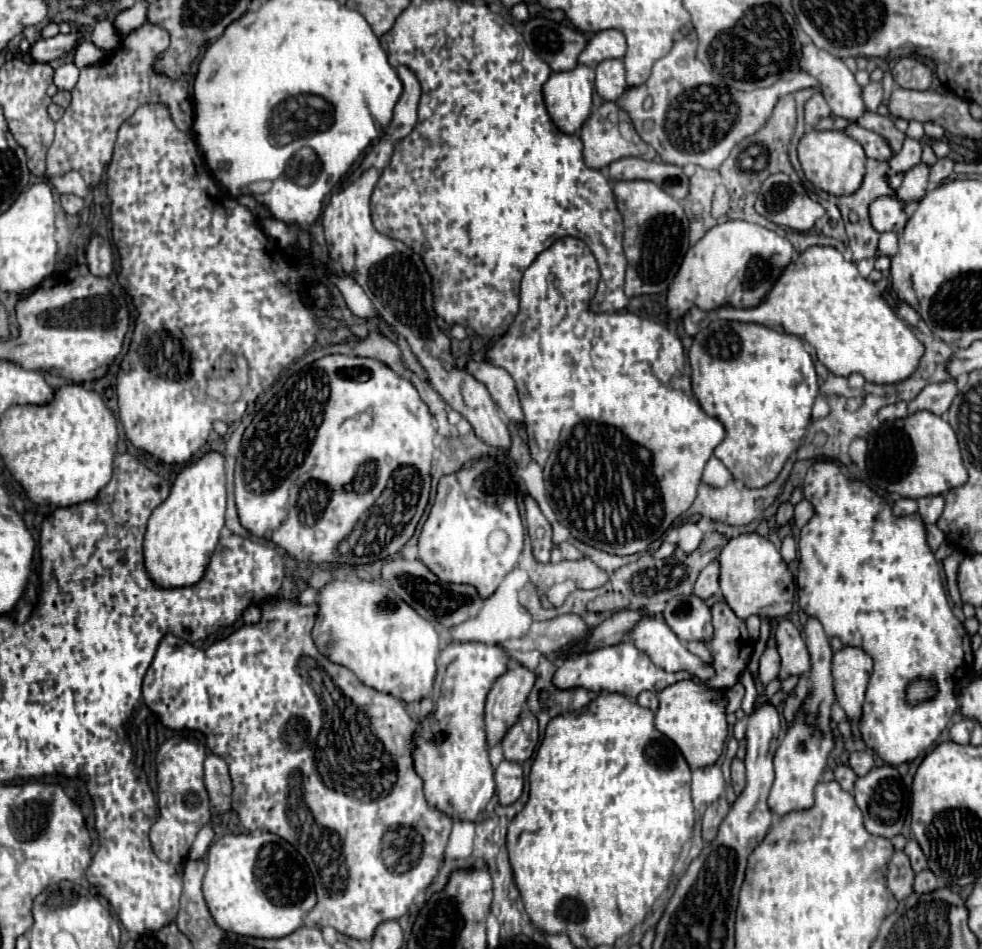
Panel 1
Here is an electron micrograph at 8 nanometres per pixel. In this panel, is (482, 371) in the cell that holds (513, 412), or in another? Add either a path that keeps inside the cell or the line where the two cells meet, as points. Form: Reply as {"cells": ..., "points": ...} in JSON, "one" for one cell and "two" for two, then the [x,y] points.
{"cells":"one","points":[[497,394]]}

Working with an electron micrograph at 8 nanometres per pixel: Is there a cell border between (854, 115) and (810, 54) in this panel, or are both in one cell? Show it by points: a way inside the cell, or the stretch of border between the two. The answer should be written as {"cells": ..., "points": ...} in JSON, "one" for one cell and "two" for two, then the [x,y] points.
{"cells":"one","points":[[837,85]]}

